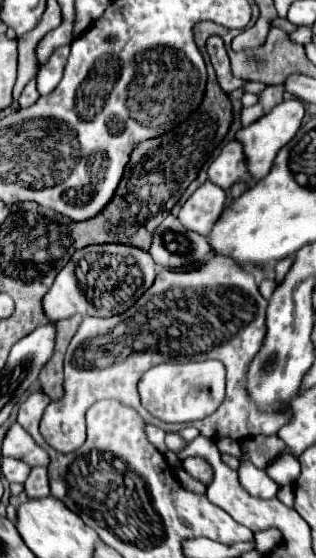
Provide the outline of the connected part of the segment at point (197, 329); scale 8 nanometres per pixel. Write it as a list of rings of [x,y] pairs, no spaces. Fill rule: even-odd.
[[[210,257],[198,271],[188,273],[174,273],[168,269],[158,269],[154,285],[126,311],[108,319],[102,317],[84,317],[82,325],[78,327],[76,335],[72,337],[66,359],[64,359],[64,397],[60,401],[52,401],[46,407],[46,413],[40,421],[40,433],[46,439],[48,445],[52,445],[60,453],[70,453],[78,449],[86,439],[85,415],[90,405],[102,399],[118,399],[130,407],[134,407],[146,423],[156,425],[164,429],[166,433],[176,433],[182,429],[180,423],[164,423],[158,421],[154,415],[150,415],[138,397],[138,381],[146,369],[158,365],[158,363],[188,363],[188,361],[200,361],[200,359],[218,359],[226,367],[226,399],[216,409],[216,413],[208,415],[206,419],[194,421],[190,425],[198,427],[200,433],[212,441],[218,441],[222,437],[254,437],[254,435],[276,435],[282,425],[290,421],[290,409],[278,411],[278,413],[262,413],[258,411],[244,389],[246,369],[252,361],[252,357],[258,353],[266,325],[266,307],[268,301],[260,295],[258,283],[250,271],[238,269],[230,257]]]

